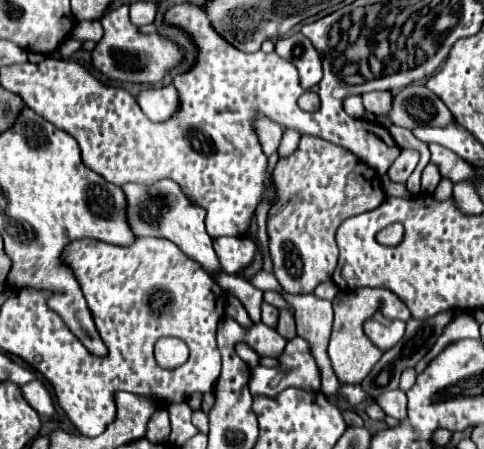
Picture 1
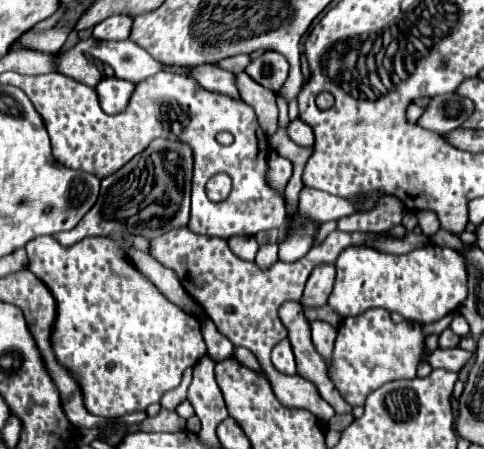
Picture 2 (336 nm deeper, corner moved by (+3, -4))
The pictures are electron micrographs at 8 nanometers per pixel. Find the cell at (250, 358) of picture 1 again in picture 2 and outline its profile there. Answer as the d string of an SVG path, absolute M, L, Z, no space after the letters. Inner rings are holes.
M174 228L172 232L166 232L164 236L158 236L156 240L152 240L150 254L180 276L180 282L186 288L186 292L204 306L206 314L216 324L218 332L222 332L234 346L244 346L256 354L280 404L288 408L306 408L318 418L330 420L336 412L330 408L326 400L320 400L320 394L316 392L310 380L304 380L300 374L284 376L282 372L276 372L276 368L272 366L271 351L288 334L284 324L278 318L280 304L284 300L300 300L306 278L310 276L314 266L324 264L324 262L334 264L342 248L370 246L380 252L398 256L398 254L408 254L424 246L426 242L428 238L424 234L416 236L412 232L408 232L402 238L394 238L390 234L368 234L368 232L348 234L348 232L334 230L328 234L328 238L320 246L310 248L310 252L304 258L290 262L290 264L276 262L272 268L260 270L254 262L246 262L234 256L226 240L220 240L214 236L200 236L188 228Z

